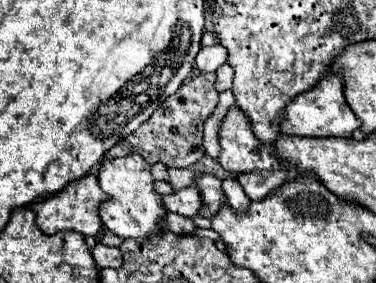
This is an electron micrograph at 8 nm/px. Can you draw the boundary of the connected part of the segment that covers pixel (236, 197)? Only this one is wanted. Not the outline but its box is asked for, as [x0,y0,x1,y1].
[223,178,251,212]

